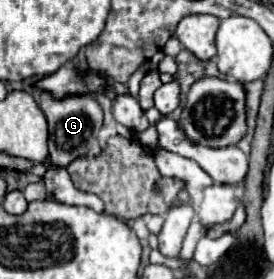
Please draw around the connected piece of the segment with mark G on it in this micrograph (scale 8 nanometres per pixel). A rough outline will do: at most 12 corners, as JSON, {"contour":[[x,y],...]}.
{"contour":[[40,95],[50,159],[68,167],[98,139],[94,97]]}

